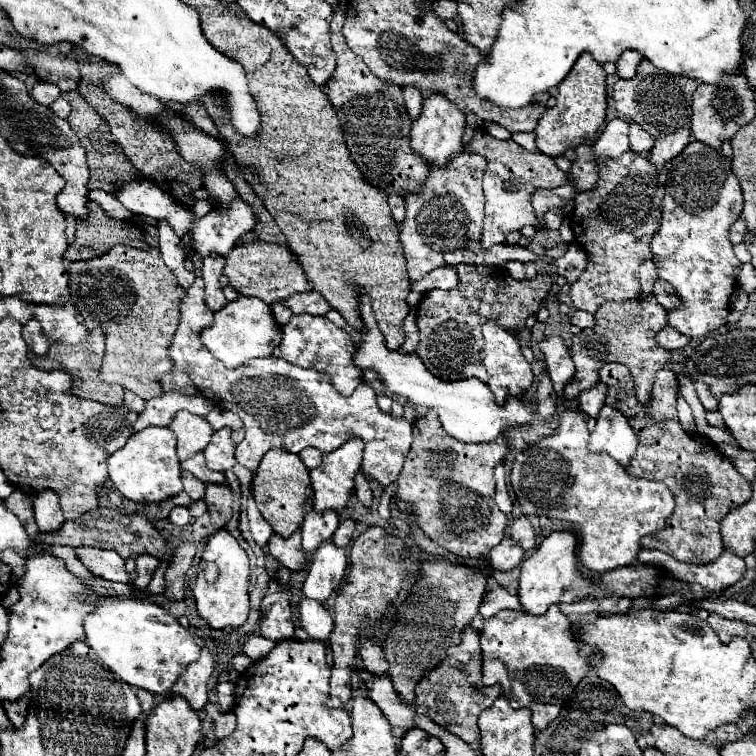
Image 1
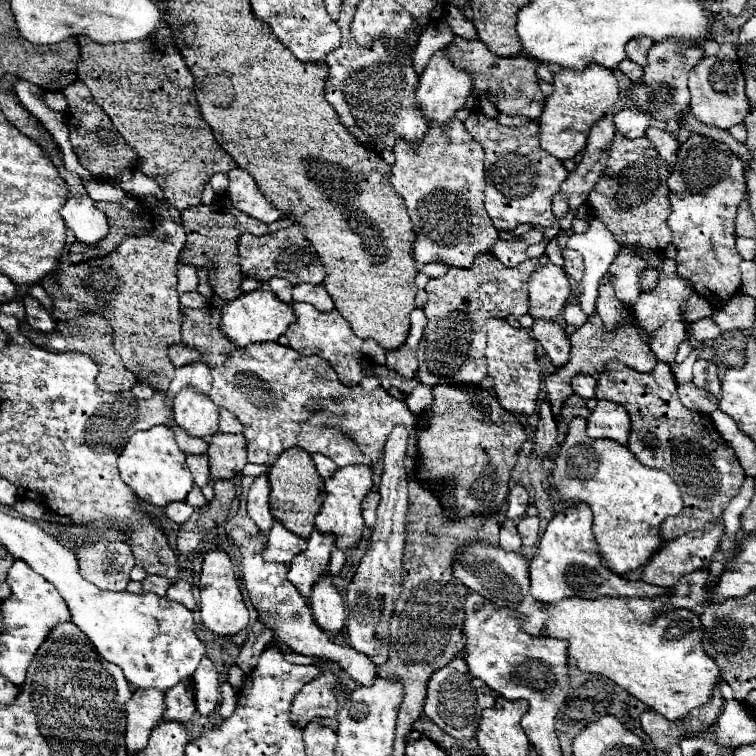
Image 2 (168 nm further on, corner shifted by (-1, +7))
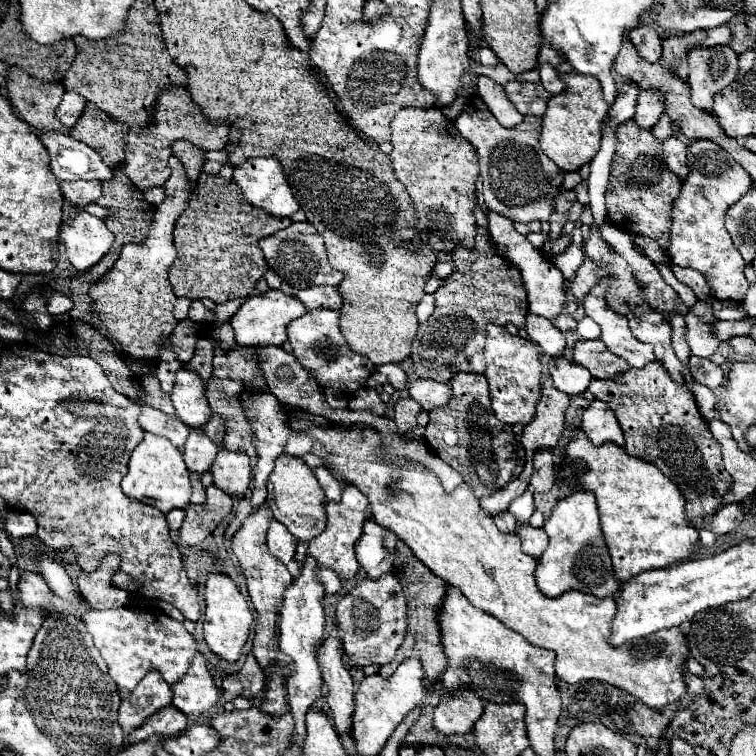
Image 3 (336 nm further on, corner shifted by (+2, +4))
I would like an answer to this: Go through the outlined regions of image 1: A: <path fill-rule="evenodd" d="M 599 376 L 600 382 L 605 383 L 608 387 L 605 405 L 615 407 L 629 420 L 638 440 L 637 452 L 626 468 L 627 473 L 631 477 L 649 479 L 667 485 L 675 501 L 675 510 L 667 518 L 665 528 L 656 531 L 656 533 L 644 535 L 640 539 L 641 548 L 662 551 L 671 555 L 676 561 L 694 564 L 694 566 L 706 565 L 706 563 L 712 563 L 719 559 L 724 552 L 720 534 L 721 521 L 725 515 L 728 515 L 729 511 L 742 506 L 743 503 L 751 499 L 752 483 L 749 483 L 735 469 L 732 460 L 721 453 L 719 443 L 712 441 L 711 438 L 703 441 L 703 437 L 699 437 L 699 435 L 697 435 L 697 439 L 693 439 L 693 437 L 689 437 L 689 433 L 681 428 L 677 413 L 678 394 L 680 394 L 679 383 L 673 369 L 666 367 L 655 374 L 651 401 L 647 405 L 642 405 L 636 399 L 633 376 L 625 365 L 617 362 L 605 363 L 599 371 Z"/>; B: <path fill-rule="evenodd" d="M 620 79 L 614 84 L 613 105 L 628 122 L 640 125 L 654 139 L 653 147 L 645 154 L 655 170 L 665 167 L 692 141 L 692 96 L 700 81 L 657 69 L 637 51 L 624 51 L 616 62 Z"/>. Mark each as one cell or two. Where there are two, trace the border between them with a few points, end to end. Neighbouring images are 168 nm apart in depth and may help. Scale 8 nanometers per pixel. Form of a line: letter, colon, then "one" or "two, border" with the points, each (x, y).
A: one
B: two, border (643, 57), (636, 66), (633, 75), (620, 79)

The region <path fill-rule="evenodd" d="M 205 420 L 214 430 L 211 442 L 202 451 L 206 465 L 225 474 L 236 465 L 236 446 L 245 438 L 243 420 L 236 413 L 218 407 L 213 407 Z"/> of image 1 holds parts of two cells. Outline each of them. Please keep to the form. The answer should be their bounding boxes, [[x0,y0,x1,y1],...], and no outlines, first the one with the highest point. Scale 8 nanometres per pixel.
[[205,407,245,446],[203,427,236,472]]

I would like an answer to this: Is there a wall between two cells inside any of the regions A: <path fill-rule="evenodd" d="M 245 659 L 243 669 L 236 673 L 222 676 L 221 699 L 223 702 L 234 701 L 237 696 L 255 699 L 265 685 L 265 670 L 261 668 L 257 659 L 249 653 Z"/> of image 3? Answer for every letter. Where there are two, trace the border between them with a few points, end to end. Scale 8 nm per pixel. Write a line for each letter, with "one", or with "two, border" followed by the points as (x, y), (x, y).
A: one

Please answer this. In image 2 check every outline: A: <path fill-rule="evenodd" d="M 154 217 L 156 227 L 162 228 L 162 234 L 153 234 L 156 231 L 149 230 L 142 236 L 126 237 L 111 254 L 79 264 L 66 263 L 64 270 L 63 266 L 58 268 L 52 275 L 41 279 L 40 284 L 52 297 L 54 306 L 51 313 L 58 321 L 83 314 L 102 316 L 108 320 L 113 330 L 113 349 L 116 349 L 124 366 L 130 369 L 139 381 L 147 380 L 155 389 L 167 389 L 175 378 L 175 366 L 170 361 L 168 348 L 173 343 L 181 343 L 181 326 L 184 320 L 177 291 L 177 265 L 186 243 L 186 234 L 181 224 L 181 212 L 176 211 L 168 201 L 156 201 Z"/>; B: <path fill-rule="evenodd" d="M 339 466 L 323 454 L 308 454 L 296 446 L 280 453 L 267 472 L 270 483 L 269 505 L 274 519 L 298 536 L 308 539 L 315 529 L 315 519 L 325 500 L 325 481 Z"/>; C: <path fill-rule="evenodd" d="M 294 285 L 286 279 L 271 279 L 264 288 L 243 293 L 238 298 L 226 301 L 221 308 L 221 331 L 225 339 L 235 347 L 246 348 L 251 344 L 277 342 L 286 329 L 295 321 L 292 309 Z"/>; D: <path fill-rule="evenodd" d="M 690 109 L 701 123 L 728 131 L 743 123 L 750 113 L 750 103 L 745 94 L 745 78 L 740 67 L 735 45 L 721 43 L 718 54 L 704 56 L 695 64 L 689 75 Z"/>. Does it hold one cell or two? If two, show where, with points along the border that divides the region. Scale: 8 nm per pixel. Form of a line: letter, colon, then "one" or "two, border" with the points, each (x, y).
A: one
B: two, border (311, 455), (315, 470), (324, 481)
C: two, border (264, 287), (270, 289), (283, 301), (290, 303)
D: one

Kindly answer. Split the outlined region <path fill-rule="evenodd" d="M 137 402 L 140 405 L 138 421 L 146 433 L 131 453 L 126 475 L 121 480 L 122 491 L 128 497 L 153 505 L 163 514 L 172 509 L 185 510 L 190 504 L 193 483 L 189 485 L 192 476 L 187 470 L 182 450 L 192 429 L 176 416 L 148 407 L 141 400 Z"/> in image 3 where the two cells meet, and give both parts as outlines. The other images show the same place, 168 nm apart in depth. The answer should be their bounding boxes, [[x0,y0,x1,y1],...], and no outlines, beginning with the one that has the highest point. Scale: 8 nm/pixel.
[[137,400,192,450],[121,432,193,514]]

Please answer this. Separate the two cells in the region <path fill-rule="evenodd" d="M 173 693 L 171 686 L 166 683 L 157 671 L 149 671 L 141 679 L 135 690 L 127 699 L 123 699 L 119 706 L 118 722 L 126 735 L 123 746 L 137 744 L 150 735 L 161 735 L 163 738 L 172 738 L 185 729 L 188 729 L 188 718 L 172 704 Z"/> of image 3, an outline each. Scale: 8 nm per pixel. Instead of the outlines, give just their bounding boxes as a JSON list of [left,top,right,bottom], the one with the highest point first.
[[118,671,172,734],[122,704,188,745]]

